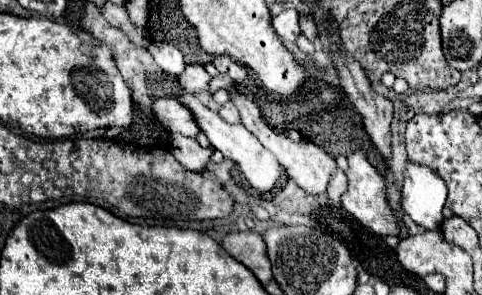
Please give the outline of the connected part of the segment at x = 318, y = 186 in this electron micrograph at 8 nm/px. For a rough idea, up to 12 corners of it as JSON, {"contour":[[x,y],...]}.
{"contour":[[251,97],[229,99],[241,123],[309,195],[327,193],[337,163],[309,141],[291,141],[263,121]]}

